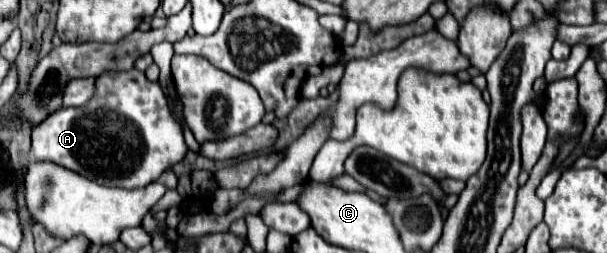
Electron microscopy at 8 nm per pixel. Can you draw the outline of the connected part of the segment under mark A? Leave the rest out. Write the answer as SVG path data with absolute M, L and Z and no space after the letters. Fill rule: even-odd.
M138 69L132 71L104 71L96 79L94 97L82 107L60 109L38 123L32 129L32 155L34 159L52 159L64 167L72 167L80 175L106 185L106 187L124 187L136 189L156 181L168 167L180 163L186 157L184 131L178 121L172 119L166 95L158 81L148 81L146 75Z

